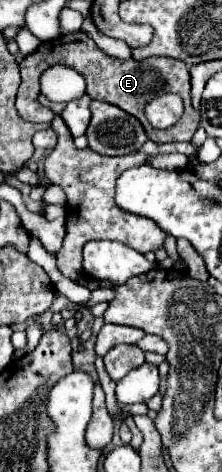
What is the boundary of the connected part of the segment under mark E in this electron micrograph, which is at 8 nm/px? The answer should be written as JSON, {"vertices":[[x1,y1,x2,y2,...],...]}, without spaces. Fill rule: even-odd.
{"vertices":[[69,33,69,35,61,35,59,39,53,41,45,41,39,45,37,51,33,51,31,55,27,55,19,67,21,67,21,87,17,91,17,111,25,121,41,121,41,123,51,123,53,119,53,111,42,106,37,97,40,95,39,77,43,75,43,71,47,71,51,65,67,65,71,69,75,69,77,73,81,73,85,77,87,83,87,95,91,99,101,99,107,103,113,103,117,107,121,107,123,111,127,111,129,115,135,115,141,125,147,131,147,137,155,143,169,143,169,141,191,141,193,133,199,129,199,111,191,105,191,85,189,85,189,67,173,57,149,57,145,61,135,61,135,59,113,59,109,55,105,55,103,51,97,49,97,45,93,43,93,39,83,33],[165,93,177,93,183,97,185,101,185,113,179,119,177,125,169,127,169,129,153,129,147,123,147,117,143,115,143,107,147,105,149,99,153,99,155,95,165,95]]}

